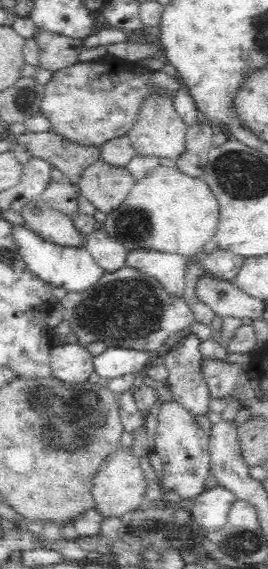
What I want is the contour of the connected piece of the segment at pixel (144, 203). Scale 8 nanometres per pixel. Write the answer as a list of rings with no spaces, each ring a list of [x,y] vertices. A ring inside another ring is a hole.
[[[157,165],[145,172],[139,180],[135,179],[127,198],[106,213],[105,224],[101,226],[104,234],[121,243],[127,250],[153,248],[167,252],[178,252],[185,256],[201,255],[203,245],[208,242],[212,229],[215,228],[219,207],[216,206],[215,195],[200,177],[193,177],[181,172],[177,166]]]

